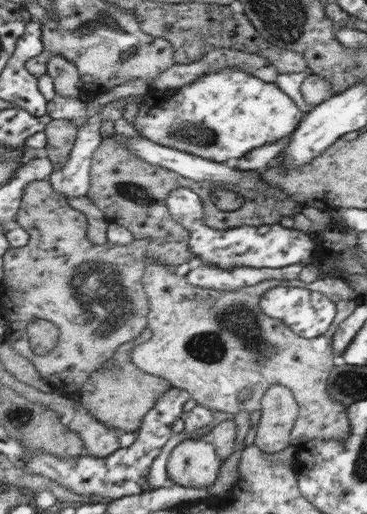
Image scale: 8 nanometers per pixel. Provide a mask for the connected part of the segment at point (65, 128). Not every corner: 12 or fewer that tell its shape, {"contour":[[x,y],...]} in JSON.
{"contour":[[51,120],[44,154],[61,169],[78,128],[69,120]]}

